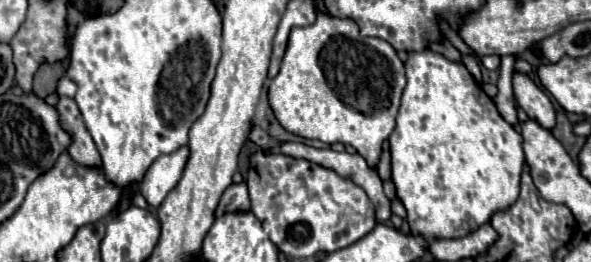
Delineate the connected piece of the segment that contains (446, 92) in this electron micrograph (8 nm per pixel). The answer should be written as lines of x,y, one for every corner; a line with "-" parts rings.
428,49
426,51
410,51
408,59
406,59
406,77
408,77
408,83
406,83
406,89
404,89
404,95
402,95
402,105
400,105
398,117
396,117
396,129
392,131
392,135
388,139
390,141
390,153
392,153
392,181
396,185
398,199
406,207
406,213
408,213
406,219
408,219
408,225
410,225
412,233
428,237
428,239
464,237
464,235
476,231
480,225
488,223
490,217
496,211
508,209
518,199
518,193
520,193
520,173
522,173
522,167
524,167
522,137
514,131
512,125
508,125
500,117
494,101
482,91
482,87
474,81
474,77
468,73
468,69
462,63
454,63
454,61
446,59
444,55
428,51

